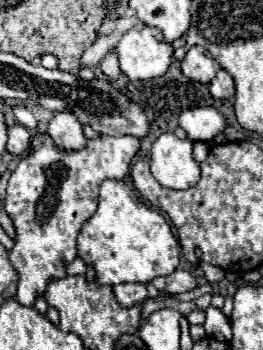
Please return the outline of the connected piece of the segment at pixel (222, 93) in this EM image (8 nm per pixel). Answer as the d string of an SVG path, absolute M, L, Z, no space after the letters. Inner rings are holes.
M220 69L216 77L210 81L210 93L216 99L232 99L234 97L234 79L228 71Z

